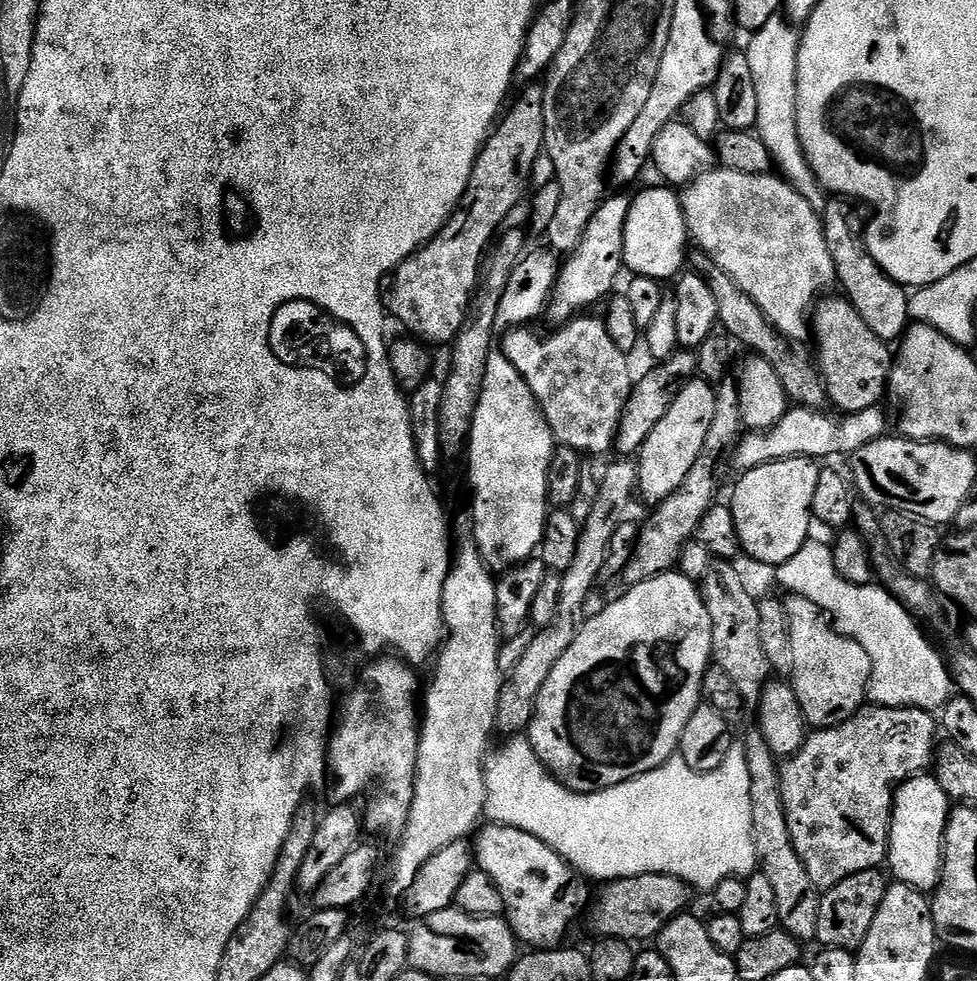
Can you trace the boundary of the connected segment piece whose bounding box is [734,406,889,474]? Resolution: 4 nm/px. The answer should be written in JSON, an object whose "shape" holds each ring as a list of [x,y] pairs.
{"shape":[[[789,407],[788,412],[774,426],[765,432],[745,431],[734,445],[737,473],[743,474],[758,466],[766,466],[775,460],[785,460],[795,456],[806,456],[810,460],[823,461],[823,456],[851,457],[853,452],[862,450],[870,442],[881,439],[889,431],[888,420],[884,417],[883,407],[858,410],[836,417],[814,408]]]}

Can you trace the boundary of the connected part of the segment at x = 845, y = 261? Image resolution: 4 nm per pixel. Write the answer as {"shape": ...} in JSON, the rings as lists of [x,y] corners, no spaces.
{"shape":[[[833,199],[825,204],[822,213],[826,250],[830,250],[830,258],[834,262],[836,284],[841,288],[839,291],[852,303],[854,310],[862,314],[862,322],[866,322],[866,326],[870,326],[870,330],[874,330],[880,340],[899,341],[910,327],[909,289],[887,276],[882,266],[878,266],[878,262],[870,254],[865,237],[856,233],[856,228],[852,225],[852,212],[844,204],[847,203],[843,199]]]}

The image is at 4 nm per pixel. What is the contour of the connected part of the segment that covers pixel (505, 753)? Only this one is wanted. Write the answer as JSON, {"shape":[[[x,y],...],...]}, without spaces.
{"shape":[[[512,734],[505,740],[508,741],[497,752],[496,749],[489,751],[486,757],[486,771],[484,774],[486,802],[484,803],[484,811],[487,819],[494,824],[514,826],[518,830],[526,830],[526,834],[534,834],[534,838],[546,842],[546,846],[550,846],[550,850],[554,850],[571,868],[575,868],[581,876],[589,881],[595,882],[595,880],[600,880],[599,882],[607,882],[610,880],[621,880],[622,878],[634,878],[642,874],[670,874],[674,878],[686,882],[689,888],[693,890],[701,888],[704,894],[708,894],[711,893],[713,888],[718,886],[718,882],[722,882],[726,878],[731,876],[747,878],[757,871],[754,834],[752,833],[752,811],[750,810],[750,770],[746,767],[746,754],[744,753],[743,743],[729,743],[726,758],[722,762],[722,766],[718,766],[718,770],[695,772],[690,770],[690,766],[686,766],[684,760],[673,758],[667,760],[662,766],[658,766],[641,776],[630,778],[618,786],[610,786],[600,792],[571,792],[540,761],[527,735]]]}

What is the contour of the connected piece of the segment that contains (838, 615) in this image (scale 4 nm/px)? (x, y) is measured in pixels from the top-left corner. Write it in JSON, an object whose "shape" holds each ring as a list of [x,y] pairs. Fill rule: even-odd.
{"shape":[[[816,538],[809,539],[808,543],[794,554],[784,564],[775,569],[776,580],[786,592],[797,596],[805,596],[814,602],[817,608],[824,613],[838,634],[856,640],[870,654],[872,663],[872,681],[868,683],[867,699],[873,705],[881,708],[923,708],[925,710],[939,710],[953,695],[954,685],[952,677],[948,674],[948,665],[943,655],[936,653],[936,648],[924,637],[919,628],[917,617],[913,616],[907,608],[903,608],[879,583],[851,584],[838,574],[834,566],[831,547],[827,543],[819,544]]]}

